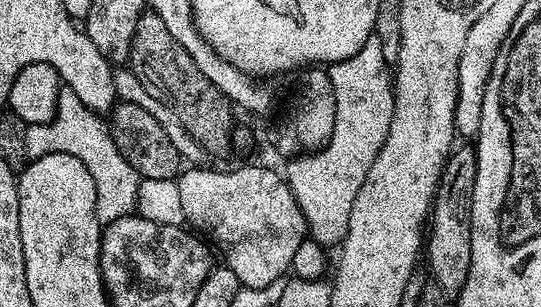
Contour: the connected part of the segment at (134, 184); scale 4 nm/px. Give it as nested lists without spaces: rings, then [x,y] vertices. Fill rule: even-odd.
[[[66,86],[59,89],[59,101],[53,119],[44,124],[30,125],[27,130],[27,155],[31,160],[54,152],[73,154],[73,158],[81,158],[89,174],[93,174],[93,182],[97,186],[97,218],[100,225],[106,226],[117,218],[132,215],[136,211],[140,175],[118,152],[104,117]]]

